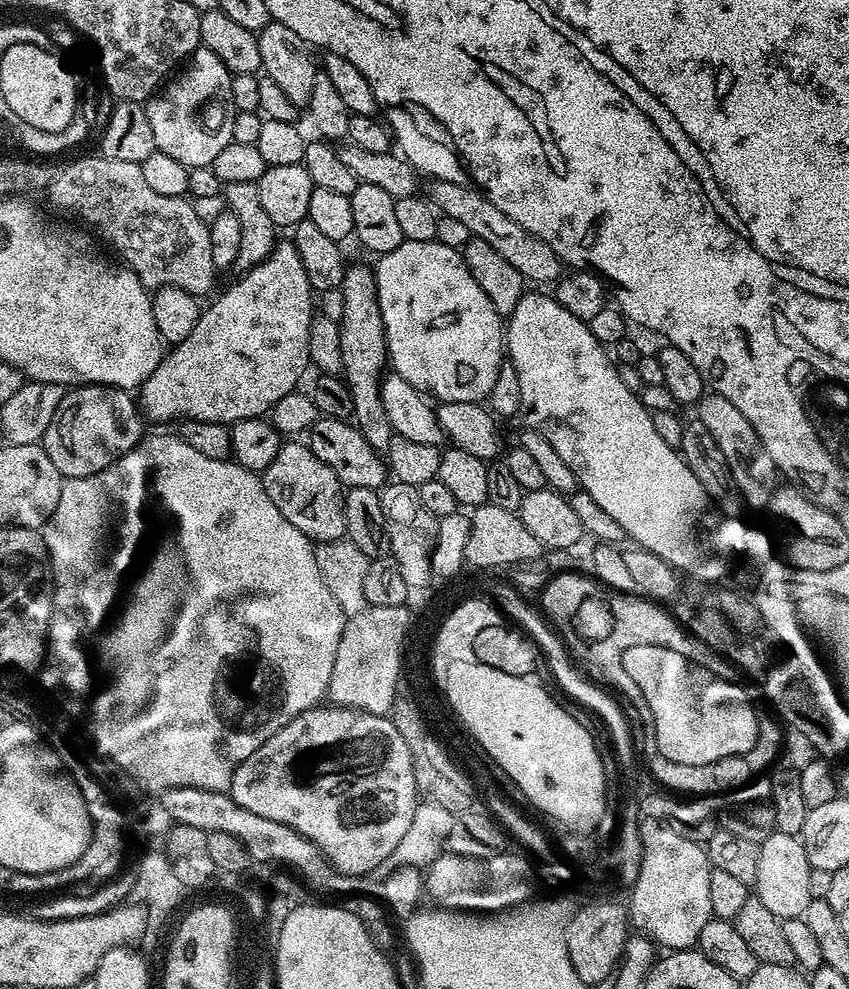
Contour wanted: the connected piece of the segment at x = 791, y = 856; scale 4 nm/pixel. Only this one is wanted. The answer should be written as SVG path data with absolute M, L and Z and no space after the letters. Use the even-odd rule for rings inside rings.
M773 830L765 840L759 841L758 878L754 885L754 895L766 905L766 910L781 922L803 917L806 906L810 906L810 874L812 867L806 862L806 850L799 836L782 834Z

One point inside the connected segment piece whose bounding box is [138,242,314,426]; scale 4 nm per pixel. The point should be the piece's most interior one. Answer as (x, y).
(250, 348)

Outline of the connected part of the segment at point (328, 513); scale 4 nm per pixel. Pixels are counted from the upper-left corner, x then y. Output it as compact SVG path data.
M281 443L278 455L270 466L262 474L264 489L266 494L270 494L270 502L282 510L282 518L290 522L293 526L298 526L302 534L306 534L313 542L323 542L325 540L343 540L346 536L346 514L344 513L344 494L345 489L340 483L338 474L326 466L326 462L319 460L314 453L309 450L307 443L288 444Z

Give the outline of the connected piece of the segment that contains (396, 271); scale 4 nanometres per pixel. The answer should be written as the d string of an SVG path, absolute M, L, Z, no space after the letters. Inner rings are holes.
M404 239L393 252L383 253L377 260L380 261L374 264L374 271L376 273L376 289L378 290L378 306L384 323L391 371L397 372L402 378L406 378L406 382L410 382L410 386L414 386L429 397L437 396L435 399L440 402L445 400L450 402L487 401L490 386L494 386L494 378L498 378L500 363L506 359L506 324L498 314L498 310L494 310L486 290L482 290L482 286L478 286L478 282L474 282L474 274L470 274L463 255L457 249L442 246L436 240L414 242L413 240Z

